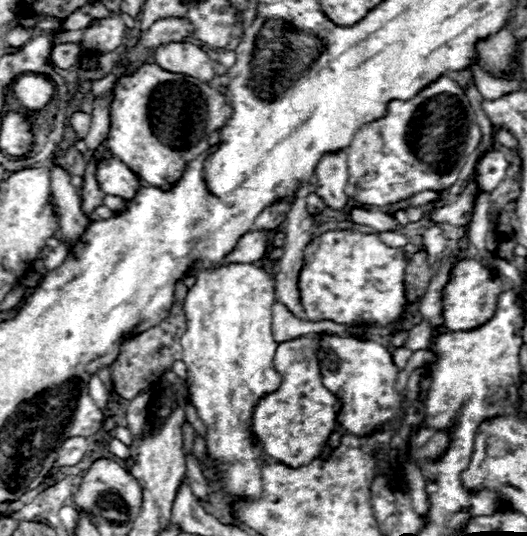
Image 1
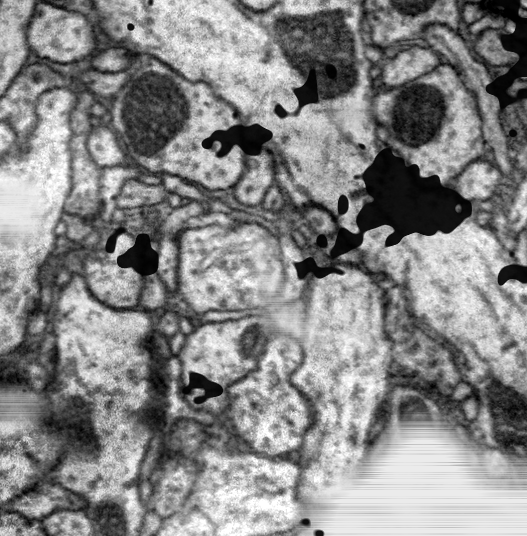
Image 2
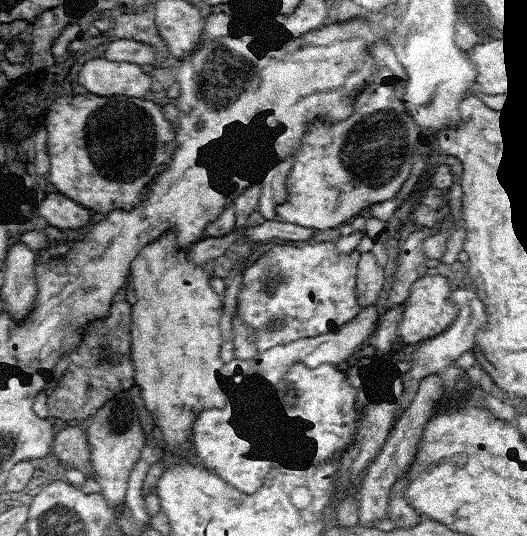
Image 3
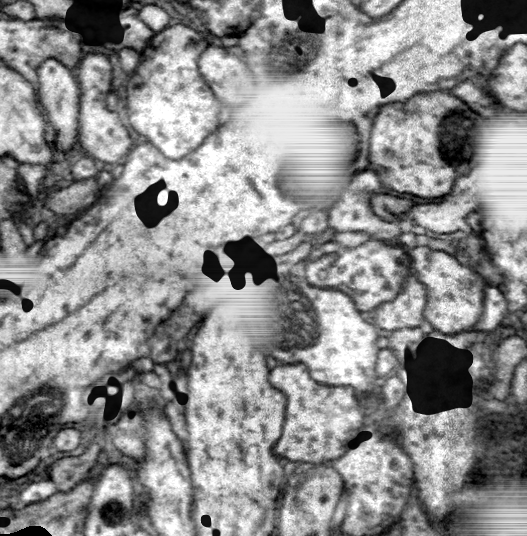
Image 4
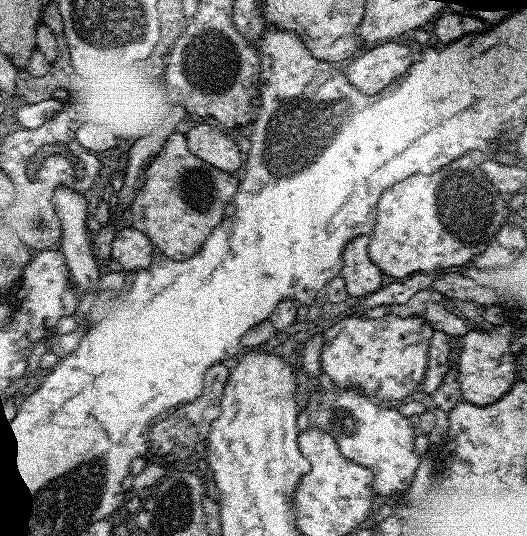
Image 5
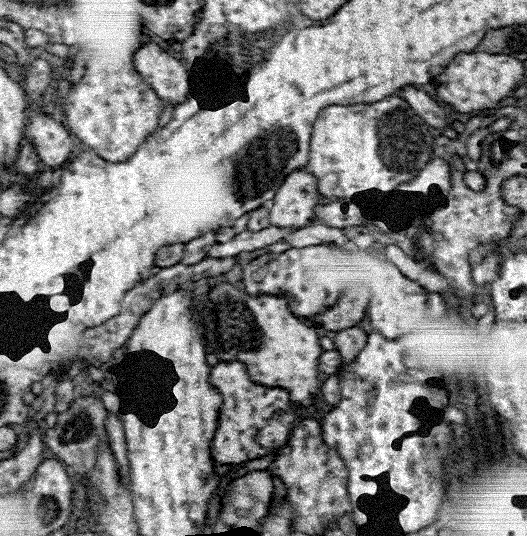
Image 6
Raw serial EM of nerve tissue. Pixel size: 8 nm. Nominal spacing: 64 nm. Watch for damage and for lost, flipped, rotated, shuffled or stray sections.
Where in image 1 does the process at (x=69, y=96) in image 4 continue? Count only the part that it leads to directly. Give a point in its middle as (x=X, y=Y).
(x=73, y=222)

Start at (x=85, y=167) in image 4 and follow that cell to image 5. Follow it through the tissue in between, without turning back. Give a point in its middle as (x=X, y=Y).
(x=102, y=244)

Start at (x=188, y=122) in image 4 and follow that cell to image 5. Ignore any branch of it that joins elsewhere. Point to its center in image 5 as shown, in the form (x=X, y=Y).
(x=185, y=198)

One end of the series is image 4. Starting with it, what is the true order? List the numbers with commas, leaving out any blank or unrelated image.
4, 6, 5, 2, 1, 3

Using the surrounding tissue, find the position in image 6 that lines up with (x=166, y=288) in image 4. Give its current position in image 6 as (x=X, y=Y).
(x=106, y=290)

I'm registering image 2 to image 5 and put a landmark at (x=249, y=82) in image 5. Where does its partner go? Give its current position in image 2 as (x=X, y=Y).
(x=374, y=3)

